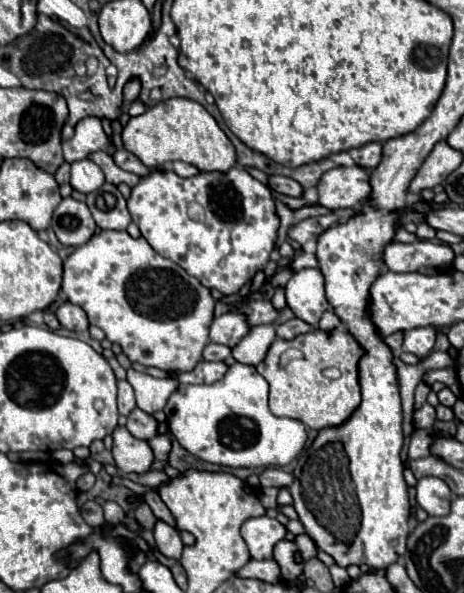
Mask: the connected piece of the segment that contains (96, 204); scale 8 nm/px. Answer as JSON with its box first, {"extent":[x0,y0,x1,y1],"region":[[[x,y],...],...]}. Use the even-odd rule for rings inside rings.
{"extent":[85,183,131,229],"region":[[[103,183],[101,189],[89,193],[85,203],[101,229],[127,229],[131,223],[125,197],[111,183]]]}

